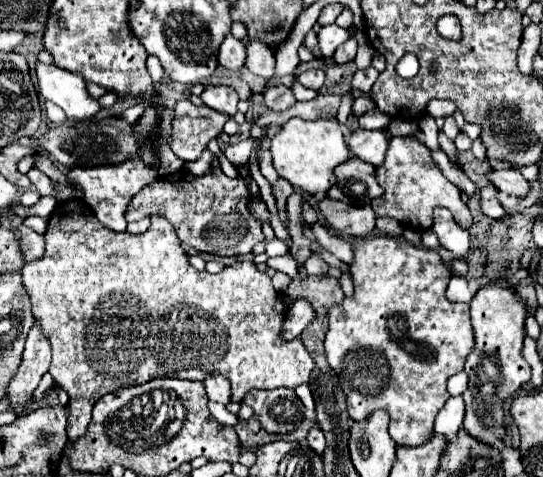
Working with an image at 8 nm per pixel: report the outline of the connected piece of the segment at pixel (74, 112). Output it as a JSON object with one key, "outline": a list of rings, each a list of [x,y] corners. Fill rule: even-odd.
{"outline":[[[36,62],[36,76],[44,100],[60,106],[70,120],[88,120],[100,110],[98,102],[88,96],[82,76],[42,62]]]}

